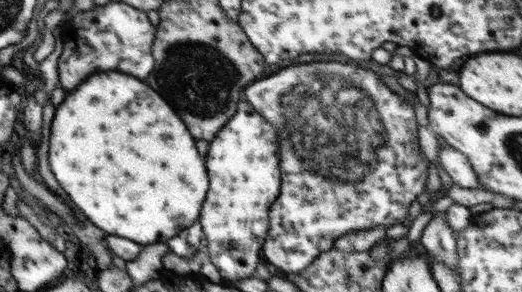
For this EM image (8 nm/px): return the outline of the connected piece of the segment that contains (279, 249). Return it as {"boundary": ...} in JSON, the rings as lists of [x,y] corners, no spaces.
{"boundary":[[[313,62],[313,64],[301,64],[301,66],[289,66],[289,68],[277,69],[277,72],[256,79],[244,89],[247,102],[265,119],[275,124],[281,134],[281,194],[277,202],[271,206],[269,212],[269,230],[262,246],[261,255],[264,260],[277,272],[286,274],[297,274],[305,270],[313,263],[323,251],[333,247],[334,242],[340,236],[354,230],[374,228],[383,225],[384,228],[401,223],[406,224],[409,216],[409,207],[417,196],[427,190],[427,175],[429,165],[425,155],[419,147],[418,122],[415,121],[413,106],[399,93],[391,90],[384,80],[370,70],[363,70],[349,64],[337,64],[337,62]]]}

